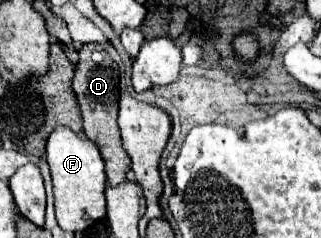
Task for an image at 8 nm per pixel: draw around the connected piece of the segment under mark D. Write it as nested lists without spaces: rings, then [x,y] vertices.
[[[83,44],[79,48],[79,62],[75,66],[75,76],[73,76],[73,90],[77,96],[77,104],[83,116],[83,132],[89,140],[97,144],[101,150],[103,162],[105,162],[105,172],[107,180],[111,184],[119,184],[125,180],[127,168],[131,164],[129,154],[123,148],[119,126],[117,126],[117,100],[119,100],[119,66],[109,58],[105,52],[105,58],[97,64],[93,60],[93,50],[101,48],[99,44]]]

